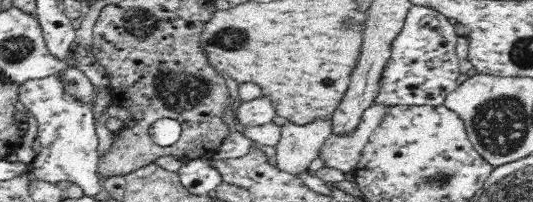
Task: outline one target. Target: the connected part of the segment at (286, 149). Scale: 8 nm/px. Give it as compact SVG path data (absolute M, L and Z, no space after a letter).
M314 119L312 123L281 126L280 141L275 145L276 167L290 174L308 171L308 166L320 155L320 147L332 134L330 119Z

